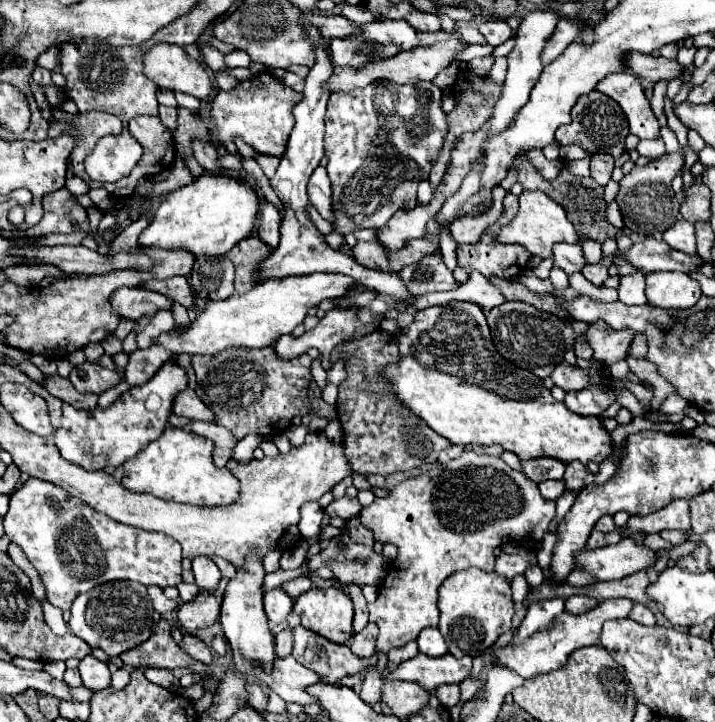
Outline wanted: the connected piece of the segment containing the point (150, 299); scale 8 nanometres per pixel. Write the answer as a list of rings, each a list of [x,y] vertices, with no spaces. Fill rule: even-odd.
[[[120,287],[110,297],[112,307],[124,319],[138,321],[140,317],[152,317],[160,309],[170,309],[174,301],[156,291],[140,287]]]

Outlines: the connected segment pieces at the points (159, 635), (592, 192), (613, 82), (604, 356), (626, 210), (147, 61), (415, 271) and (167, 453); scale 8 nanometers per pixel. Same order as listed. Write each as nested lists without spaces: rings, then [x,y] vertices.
[[[160,619],[154,627],[152,627],[152,635],[148,641],[144,641],[140,647],[134,647],[132,651],[124,651],[124,655],[120,655],[120,659],[124,661],[124,665],[130,669],[144,669],[144,667],[166,667],[166,669],[174,669],[174,667],[188,667],[192,673],[206,673],[210,671],[206,665],[196,663],[192,659],[188,659],[188,655],[184,655],[184,651],[180,651],[180,647],[176,645],[176,641],[170,635],[170,623],[166,619]]]
[[[522,163],[518,169],[518,183],[522,183],[526,189],[544,191],[548,197],[556,199],[566,209],[568,219],[572,221],[572,225],[580,233],[582,241],[594,239],[594,241],[602,243],[606,237],[610,237],[610,239],[616,237],[618,229],[612,227],[610,223],[606,223],[606,219],[604,219],[604,211],[606,211],[606,201],[602,199],[604,187],[600,187],[592,177],[576,177],[568,171],[568,167],[562,167],[556,179],[546,181],[546,179],[542,179],[542,175],[538,171],[534,171],[534,167],[530,163]]]
[[[628,71],[622,73],[608,73],[596,89],[608,97],[612,97],[630,123],[630,133],[638,135],[640,139],[654,139],[660,135],[658,121],[650,109],[650,103],[642,91],[640,79]]]
[[[596,321],[588,329],[588,343],[594,349],[594,359],[612,365],[628,357],[634,333],[630,329],[614,331],[604,321]]]
[[[664,153],[662,157],[650,161],[646,167],[634,167],[630,173],[626,173],[618,183],[620,189],[614,197],[614,201],[620,207],[624,227],[632,233],[638,233],[642,237],[648,235],[660,235],[670,225],[678,221],[680,215],[680,203],[670,187],[670,181],[680,173],[684,165],[684,153]]]
[[[158,43],[144,55],[144,75],[158,87],[206,99],[212,91],[208,71],[182,47]]]
[[[440,253],[428,255],[420,263],[404,267],[398,275],[410,295],[424,295],[428,291],[452,291],[458,287]]]
[[[166,427],[164,433],[146,445],[146,449],[138,451],[134,459],[124,463],[124,477],[122,485],[134,493],[152,493],[154,497],[176,501],[176,503],[190,503],[190,505],[232,505],[238,501],[240,487],[238,479],[226,469],[216,467],[212,461],[214,443],[192,433],[186,429]]]

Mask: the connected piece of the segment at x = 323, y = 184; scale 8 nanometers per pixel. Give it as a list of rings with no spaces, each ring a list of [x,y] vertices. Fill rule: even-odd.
[[[316,167],[308,181],[308,197],[310,205],[320,213],[322,219],[328,223],[334,223],[334,211],[332,211],[332,189],[330,189],[330,179],[326,175],[324,167]]]

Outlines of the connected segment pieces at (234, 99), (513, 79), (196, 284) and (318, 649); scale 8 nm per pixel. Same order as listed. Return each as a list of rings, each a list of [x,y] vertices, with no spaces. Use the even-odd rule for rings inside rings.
[[[270,73],[254,75],[250,81],[238,83],[232,91],[220,91],[216,101],[212,103],[210,123],[216,127],[222,143],[240,137],[254,151],[262,155],[282,157],[288,145],[290,131],[294,127],[292,107],[302,99],[302,93],[292,91],[282,81],[272,77]]]
[[[538,9],[538,11],[528,13],[528,15],[522,19],[522,23],[520,23],[520,27],[518,27],[518,31],[516,31],[514,49],[512,49],[510,55],[508,55],[508,75],[506,75],[506,81],[504,81],[504,91],[502,91],[500,99],[496,101],[496,107],[494,107],[494,111],[492,111],[492,119],[490,119],[492,131],[500,131],[500,129],[508,127],[508,123],[510,123],[510,121],[514,119],[514,115],[516,115],[516,109],[522,107],[522,105],[528,101],[530,91],[532,91],[534,83],[538,81],[538,77],[540,77],[540,73],[542,73],[542,69],[544,69],[544,65],[542,65],[542,61],[540,61],[540,55],[542,55],[542,51],[544,51],[546,41],[548,41],[548,39],[552,37],[552,33],[554,33],[556,23],[558,23],[558,13],[552,11],[552,9],[548,9],[548,11]]]
[[[200,255],[190,273],[194,293],[204,301],[222,301],[234,293],[234,265],[228,257]]]
[[[302,625],[292,629],[294,649],[292,657],[304,667],[318,673],[324,681],[334,683],[346,675],[356,675],[368,667],[376,667],[378,655],[368,659],[356,657],[348,645],[334,645],[328,639],[316,635],[314,631],[304,629]]]

